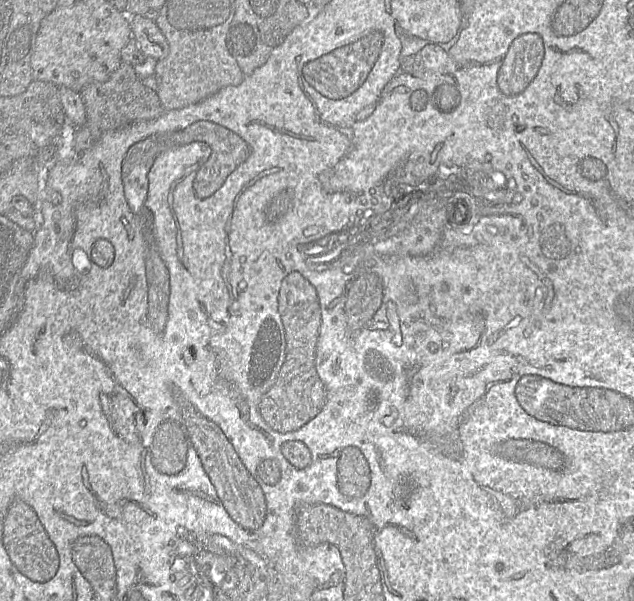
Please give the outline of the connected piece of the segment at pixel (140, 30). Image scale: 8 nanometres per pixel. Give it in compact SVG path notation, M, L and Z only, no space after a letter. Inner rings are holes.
M153 16L129 17L132 36L146 57L160 60L169 53L168 42L154 21Z

